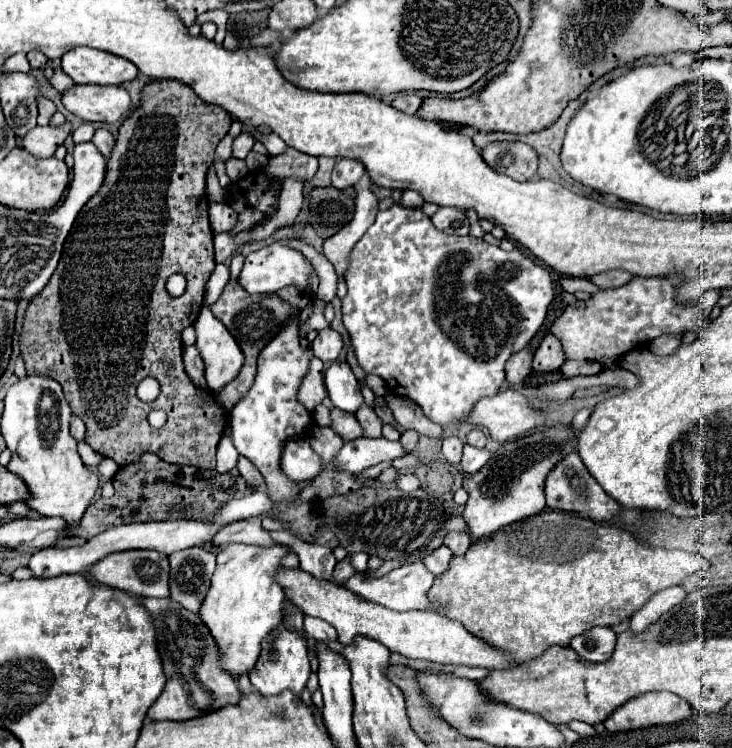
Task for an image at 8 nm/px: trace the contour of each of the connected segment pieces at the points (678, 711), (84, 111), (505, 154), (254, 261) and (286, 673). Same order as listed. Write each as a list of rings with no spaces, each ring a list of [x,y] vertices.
[[[647,692],[635,696],[615,708],[611,716],[603,722],[609,732],[637,730],[655,724],[673,724],[687,720],[691,716],[691,706],[671,692]]]
[[[73,86],[69,92],[63,92],[63,106],[75,114],[81,120],[87,122],[107,122],[107,124],[115,124],[121,118],[125,118],[131,112],[131,96],[123,86]]]
[[[495,142],[481,150],[483,160],[499,174],[507,174],[513,180],[529,180],[537,170],[539,154],[523,142]]]
[[[281,244],[263,246],[261,250],[251,252],[245,258],[245,266],[243,266],[241,274],[239,274],[239,282],[251,294],[271,294],[271,292],[293,286],[303,294],[315,296],[317,288],[319,288],[319,278],[317,278],[317,272],[315,272],[313,264],[301,252],[291,250],[287,246],[281,246]]]
[[[283,624],[275,628],[261,644],[261,654],[255,664],[255,668],[249,672],[253,688],[263,696],[277,696],[283,690],[291,690],[295,696],[301,696],[307,684],[307,678],[311,674],[309,668],[309,656],[307,656],[307,644],[301,634],[287,630]]]

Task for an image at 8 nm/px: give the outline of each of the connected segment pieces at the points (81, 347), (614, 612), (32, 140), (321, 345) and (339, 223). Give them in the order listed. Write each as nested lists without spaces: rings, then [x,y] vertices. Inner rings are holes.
[[[155,80],[149,86],[143,88],[141,94],[141,108],[131,114],[119,128],[119,136],[117,136],[117,144],[111,152],[111,158],[107,162],[107,176],[105,176],[105,184],[101,186],[101,190],[83,206],[83,210],[79,212],[71,232],[69,232],[69,248],[63,254],[63,258],[59,260],[57,272],[53,274],[53,280],[49,280],[49,284],[45,286],[45,292],[41,292],[41,296],[35,296],[29,302],[29,308],[25,312],[23,318],[23,328],[21,328],[21,356],[25,360],[25,368],[27,374],[43,374],[43,376],[51,376],[53,380],[57,380],[63,386],[65,398],[73,410],[75,416],[79,416],[85,426],[87,426],[87,434],[85,434],[85,442],[99,454],[115,460],[119,466],[125,466],[129,462],[137,462],[143,454],[151,452],[157,454],[161,460],[171,462],[171,464],[187,464],[187,466],[197,466],[197,468],[215,468],[215,448],[217,442],[221,440],[221,436],[225,434],[227,428],[227,410],[225,406],[217,400],[217,396],[211,390],[203,390],[199,386],[195,386],[189,376],[183,370],[183,344],[181,344],[181,330],[191,326],[193,320],[197,320],[199,310],[203,306],[203,298],[205,298],[205,284],[215,268],[215,256],[213,256],[213,230],[209,226],[209,202],[207,202],[207,194],[205,194],[205,176],[209,166],[213,164],[213,152],[217,148],[217,144],[221,142],[221,138],[225,138],[225,134],[229,132],[231,126],[231,116],[213,104],[203,102],[189,86],[185,86],[183,82],[177,80]],[[87,242],[95,242],[93,246],[99,248],[95,250],[79,250],[77,246],[83,244],[83,248],[87,248]],[[171,274],[183,274],[187,278],[187,290],[183,296],[179,298],[171,298],[165,290],[165,282]],[[143,378],[155,378],[161,386],[159,396],[153,402],[143,402],[137,398],[135,390],[139,386],[139,382]],[[151,410],[163,410],[167,414],[167,422],[161,428],[151,428],[147,422],[147,416]]]
[[[541,512],[525,522],[511,524],[489,540],[471,544],[465,556],[453,556],[449,570],[435,578],[429,592],[445,616],[459,620],[477,638],[513,652],[515,660],[529,662],[551,646],[569,646],[571,638],[593,626],[613,628],[629,620],[659,590],[679,586],[681,580],[709,568],[699,554],[649,546],[631,532],[621,532],[603,522],[583,518],[573,512]]]
[[[67,122],[63,128],[53,126],[35,126],[31,132],[27,132],[21,138],[21,148],[37,158],[49,158],[55,154],[57,146],[63,144],[71,130],[71,124]]]
[[[325,328],[325,330],[319,330],[317,338],[313,340],[311,344],[313,348],[313,354],[317,358],[321,358],[323,362],[333,362],[337,360],[341,348],[343,348],[343,340],[341,340],[341,334],[333,328]]]
[[[313,188],[309,192],[309,224],[321,238],[339,232],[353,218],[355,188]]]

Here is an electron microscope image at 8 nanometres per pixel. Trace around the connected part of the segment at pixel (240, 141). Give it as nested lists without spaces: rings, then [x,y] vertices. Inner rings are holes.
[[[239,134],[239,138],[235,138],[235,142],[233,142],[233,156],[237,156],[237,158],[245,158],[247,156],[247,152],[253,148],[253,136],[249,136],[249,134]]]

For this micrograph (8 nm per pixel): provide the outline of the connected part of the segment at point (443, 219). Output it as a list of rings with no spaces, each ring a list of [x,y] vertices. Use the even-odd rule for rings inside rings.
[[[455,206],[439,208],[439,210],[431,216],[431,222],[435,224],[437,230],[441,230],[441,232],[445,232],[445,234],[457,234],[457,236],[469,234],[469,228],[471,228],[471,222],[469,222],[469,218],[465,216],[465,212],[459,210],[459,208],[455,208]]]

